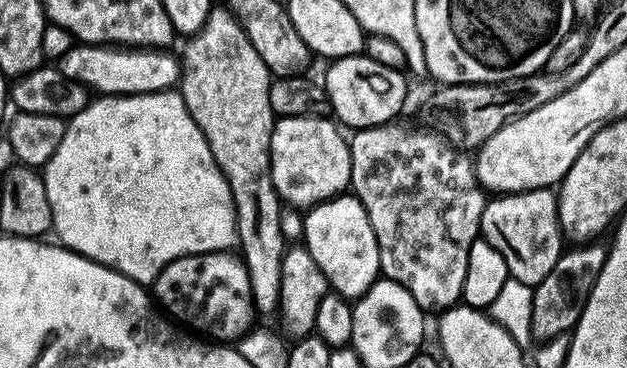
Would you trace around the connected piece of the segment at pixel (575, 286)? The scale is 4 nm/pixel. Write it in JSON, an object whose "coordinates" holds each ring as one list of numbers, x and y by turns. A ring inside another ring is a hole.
{"coordinates":[[578,244,570,248,574,250,567,249,563,253,562,259,556,264,556,268,552,268,552,272,548,272,548,276,544,276,544,280,540,280,540,284,534,287,534,295,532,296,532,328,534,329,533,337,535,339,549,340,556,338,573,331,574,327,578,325,580,316,584,312,584,304,590,295,590,289,596,284,596,280,600,276,600,268,604,268,607,247,598,245]]}

